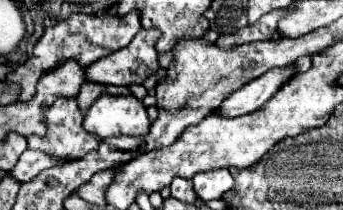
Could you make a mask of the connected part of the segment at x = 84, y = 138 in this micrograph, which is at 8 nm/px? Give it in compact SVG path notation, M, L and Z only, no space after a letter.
M60 97L46 111L46 125L48 125L46 135L26 137L28 147L40 149L56 157L72 157L72 159L84 157L88 151L94 151L100 141L94 133L88 133L82 127L82 119L84 115L78 109L76 99Z

